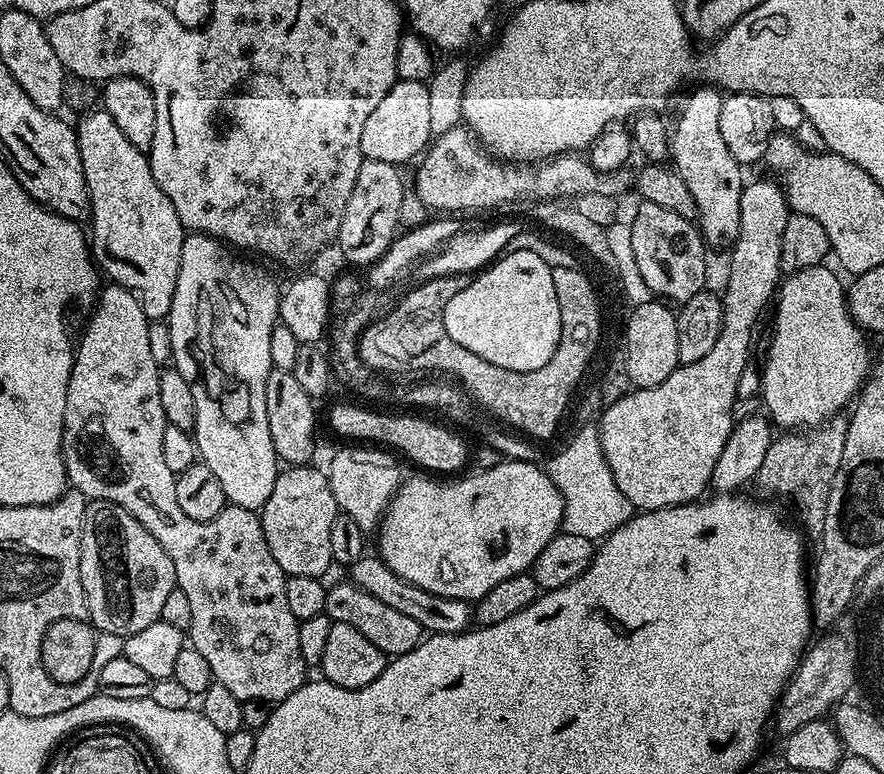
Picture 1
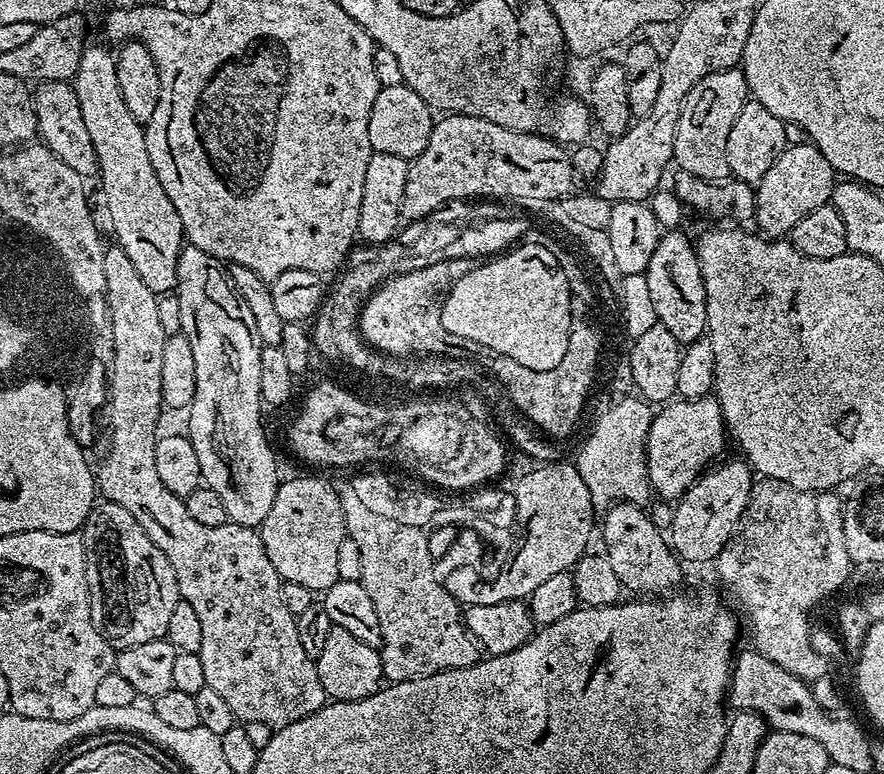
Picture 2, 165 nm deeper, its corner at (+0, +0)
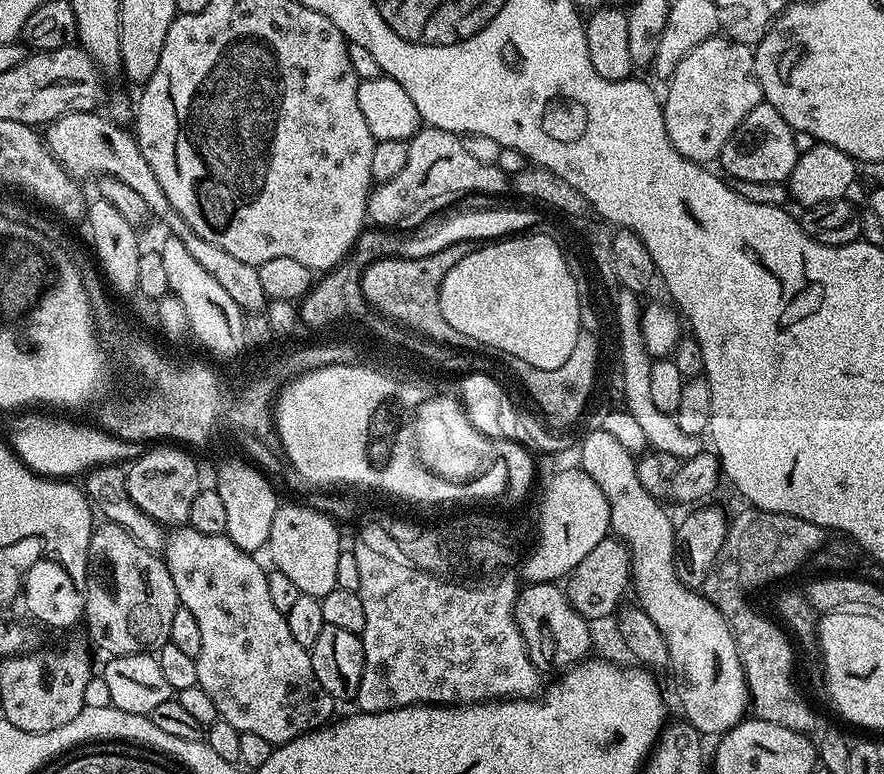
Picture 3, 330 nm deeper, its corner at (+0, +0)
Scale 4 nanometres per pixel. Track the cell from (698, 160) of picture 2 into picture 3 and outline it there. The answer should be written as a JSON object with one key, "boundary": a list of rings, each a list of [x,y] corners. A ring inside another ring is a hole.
{"boundary":[[[724,34],[694,46],[694,50],[678,62],[678,70],[674,70],[666,88],[668,97],[665,95],[662,100],[666,134],[682,158],[705,166],[719,157],[722,146],[726,146],[730,134],[734,134],[746,114],[762,103],[753,49]]]}

